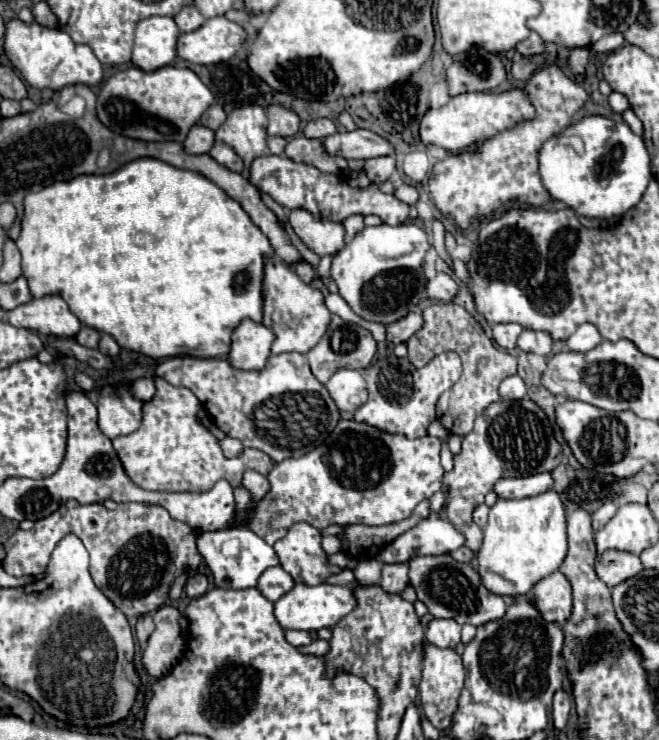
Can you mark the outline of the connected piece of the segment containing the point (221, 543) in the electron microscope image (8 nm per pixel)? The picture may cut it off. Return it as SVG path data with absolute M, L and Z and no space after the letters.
M228 527L228 529L220 529L220 531L198 533L196 545L214 575L214 583L222 589L256 587L260 573L266 567L278 565L278 555L276 555L274 547L270 547L264 539L260 539L254 531L250 531L246 527Z

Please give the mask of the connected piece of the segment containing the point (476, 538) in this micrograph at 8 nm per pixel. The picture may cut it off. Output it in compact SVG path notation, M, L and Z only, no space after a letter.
M472 523L472 525L468 525L466 529L464 529L464 539L466 539L466 545L474 551L474 553L478 553L478 547L480 547L480 541L482 541L482 529L476 525L476 523Z

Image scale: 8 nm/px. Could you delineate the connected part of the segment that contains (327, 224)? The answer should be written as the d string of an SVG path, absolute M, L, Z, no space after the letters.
M304 209L290 211L290 225L298 239L320 257L336 255L346 245L342 223L334 223L320 215L312 215Z

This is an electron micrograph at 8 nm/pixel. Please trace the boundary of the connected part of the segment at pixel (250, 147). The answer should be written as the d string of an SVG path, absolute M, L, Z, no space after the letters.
M258 105L234 109L216 131L216 141L232 147L244 161L242 175L249 179L252 159L266 153L266 113Z

